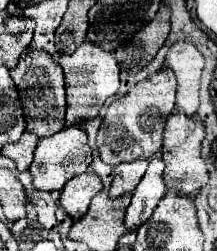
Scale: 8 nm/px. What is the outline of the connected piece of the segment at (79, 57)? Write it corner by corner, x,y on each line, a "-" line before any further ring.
84,42
74,54
62,56
58,62
64,70
66,80
66,126
84,126
98,116
108,96
118,94
118,64
110,52
104,52
96,44

